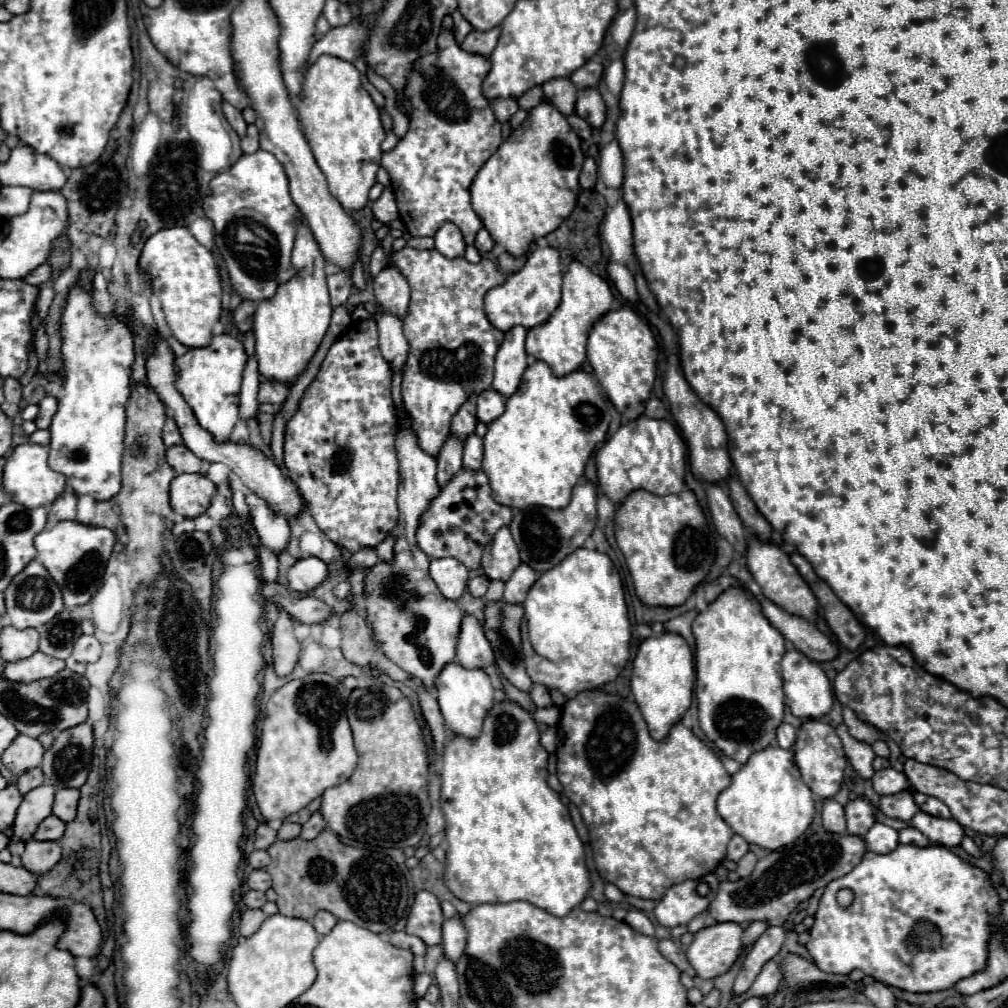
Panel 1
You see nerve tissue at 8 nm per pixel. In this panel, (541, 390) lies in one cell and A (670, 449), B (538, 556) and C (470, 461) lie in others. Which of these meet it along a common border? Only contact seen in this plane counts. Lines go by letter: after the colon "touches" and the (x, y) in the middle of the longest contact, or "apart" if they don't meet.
A: touches (599, 446)
B: touches (548, 506)
C: touches (482, 454)

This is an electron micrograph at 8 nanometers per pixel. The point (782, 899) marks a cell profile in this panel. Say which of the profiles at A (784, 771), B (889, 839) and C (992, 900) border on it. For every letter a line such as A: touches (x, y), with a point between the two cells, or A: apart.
A: touches (784, 846)
B: touches (865, 843)
C: touches (848, 872)

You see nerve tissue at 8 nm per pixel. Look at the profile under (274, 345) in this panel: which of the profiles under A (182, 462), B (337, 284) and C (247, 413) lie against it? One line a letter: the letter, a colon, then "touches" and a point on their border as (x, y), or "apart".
A: apart
B: touches (328, 291)
C: touches (257, 364)

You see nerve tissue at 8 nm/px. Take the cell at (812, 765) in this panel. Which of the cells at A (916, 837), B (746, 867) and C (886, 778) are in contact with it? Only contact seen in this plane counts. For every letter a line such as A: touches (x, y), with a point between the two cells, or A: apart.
A: apart
B: apart
C: apart

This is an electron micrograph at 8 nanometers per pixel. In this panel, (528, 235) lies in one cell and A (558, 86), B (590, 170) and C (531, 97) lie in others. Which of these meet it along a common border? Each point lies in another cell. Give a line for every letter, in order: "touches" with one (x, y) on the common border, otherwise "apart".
A: touches (555, 107)
B: touches (580, 172)
C: touches (536, 106)

